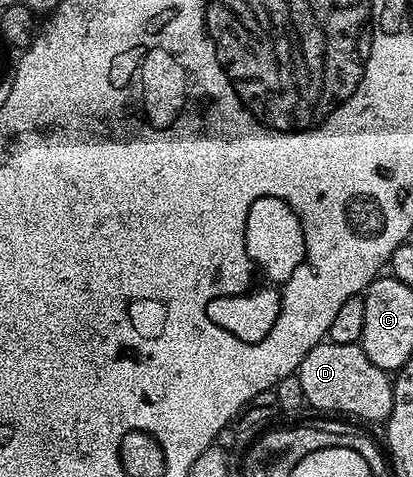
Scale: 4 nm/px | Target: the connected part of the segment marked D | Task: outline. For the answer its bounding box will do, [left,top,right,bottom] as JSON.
[296,341,394,425]

